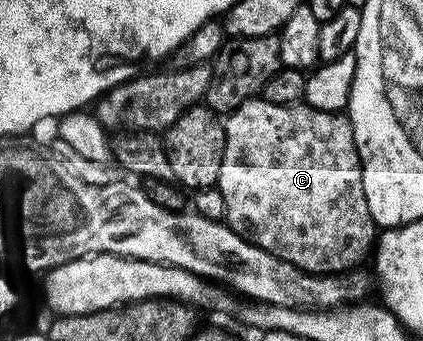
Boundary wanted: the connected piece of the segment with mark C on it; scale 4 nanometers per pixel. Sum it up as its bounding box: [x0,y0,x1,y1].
[216,96,378,274]

